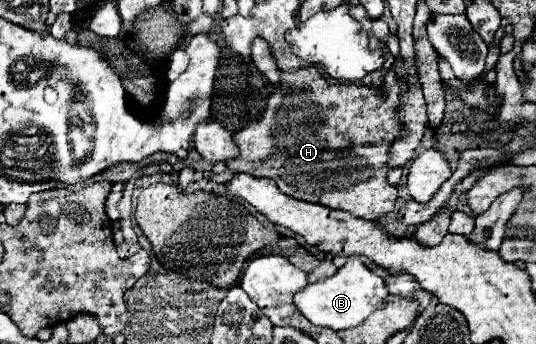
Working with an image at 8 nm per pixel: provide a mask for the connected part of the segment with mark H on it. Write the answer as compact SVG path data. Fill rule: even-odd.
M304 66L290 72L280 70L280 84L272 86L260 120L248 122L242 130L234 132L234 142L238 144L240 154L228 162L228 170L248 172L256 178L266 176L292 198L346 210L356 218L378 220L390 214L398 200L398 188L388 184L386 170L388 148L404 130L404 124L398 124L398 106L406 86L408 84L398 78L394 66L384 76L380 92L364 84L332 84L316 66Z

